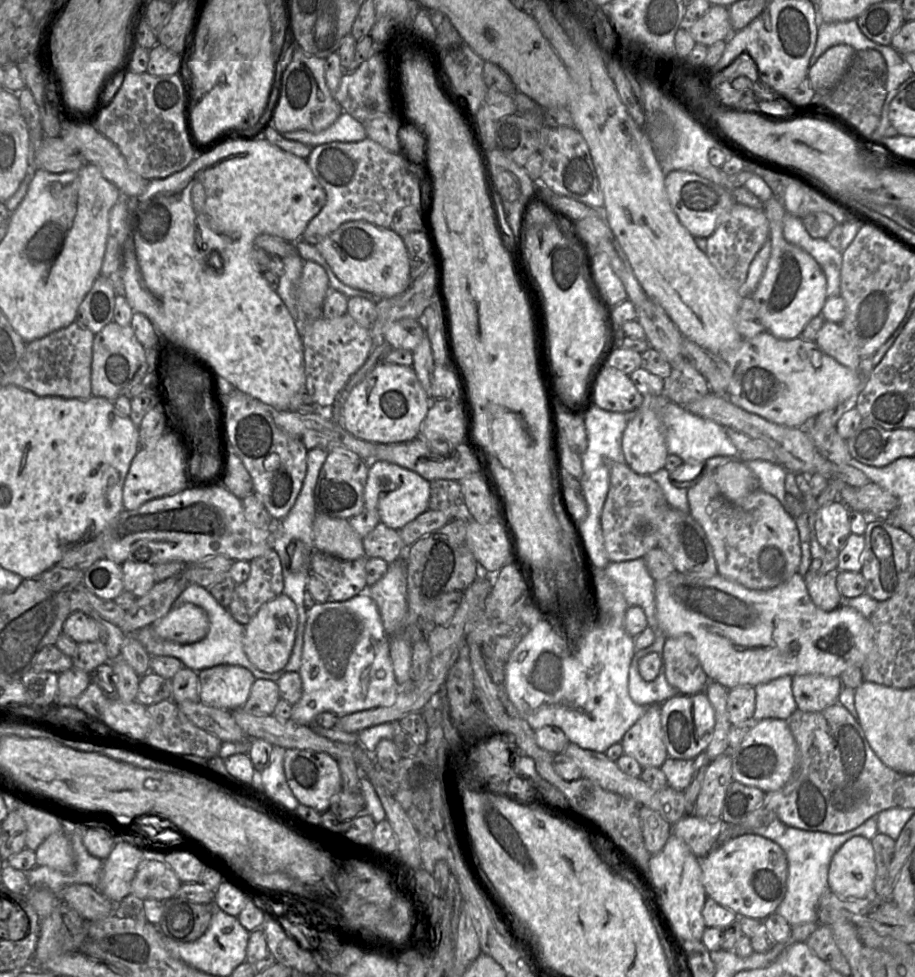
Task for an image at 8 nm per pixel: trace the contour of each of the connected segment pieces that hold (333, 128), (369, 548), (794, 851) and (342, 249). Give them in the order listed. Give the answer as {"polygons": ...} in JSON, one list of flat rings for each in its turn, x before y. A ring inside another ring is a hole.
{"polygons":[[[343,112,330,127,319,133,297,130,282,135,288,140,297,141,309,147,331,142,360,142,367,138,363,123,347,112]],[[379,522,363,538,363,548,366,558,381,558,390,564,402,557,406,546,399,535,399,530,394,530]],[[875,815,867,819,857,828,840,834,802,830,786,825,780,819,775,819,771,821,768,825,747,833,754,833,764,836,776,842,784,850,788,861,787,890,783,901,776,909,776,914,783,916,790,925,798,925,804,923,818,922,817,909,819,901,824,894,830,891,828,884,828,871,833,855,841,848,841,846,846,841,848,841,852,837,863,836,864,838,871,840,879,832,877,829,877,818]],[[350,221,316,245,333,273,345,285,390,298,404,292,411,283,410,263,402,236,391,228,366,221]]]}

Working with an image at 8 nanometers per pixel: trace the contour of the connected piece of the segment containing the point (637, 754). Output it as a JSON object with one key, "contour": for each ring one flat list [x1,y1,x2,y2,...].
{"contour":[[660,705,646,707,643,716,631,726,621,740,623,752,643,767,661,767,669,757,663,741]]}

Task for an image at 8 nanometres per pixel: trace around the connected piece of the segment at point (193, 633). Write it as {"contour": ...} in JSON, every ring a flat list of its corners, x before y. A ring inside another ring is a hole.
{"contour":[[186,603,171,610,153,624,158,636,179,644,193,644,209,631,209,618,200,607]]}

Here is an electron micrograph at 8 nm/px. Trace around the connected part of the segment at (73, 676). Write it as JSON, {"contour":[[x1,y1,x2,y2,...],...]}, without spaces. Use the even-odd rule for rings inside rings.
{"contour":[[74,666,58,674,58,692,54,705,76,706,79,696,91,683,91,675]]}

